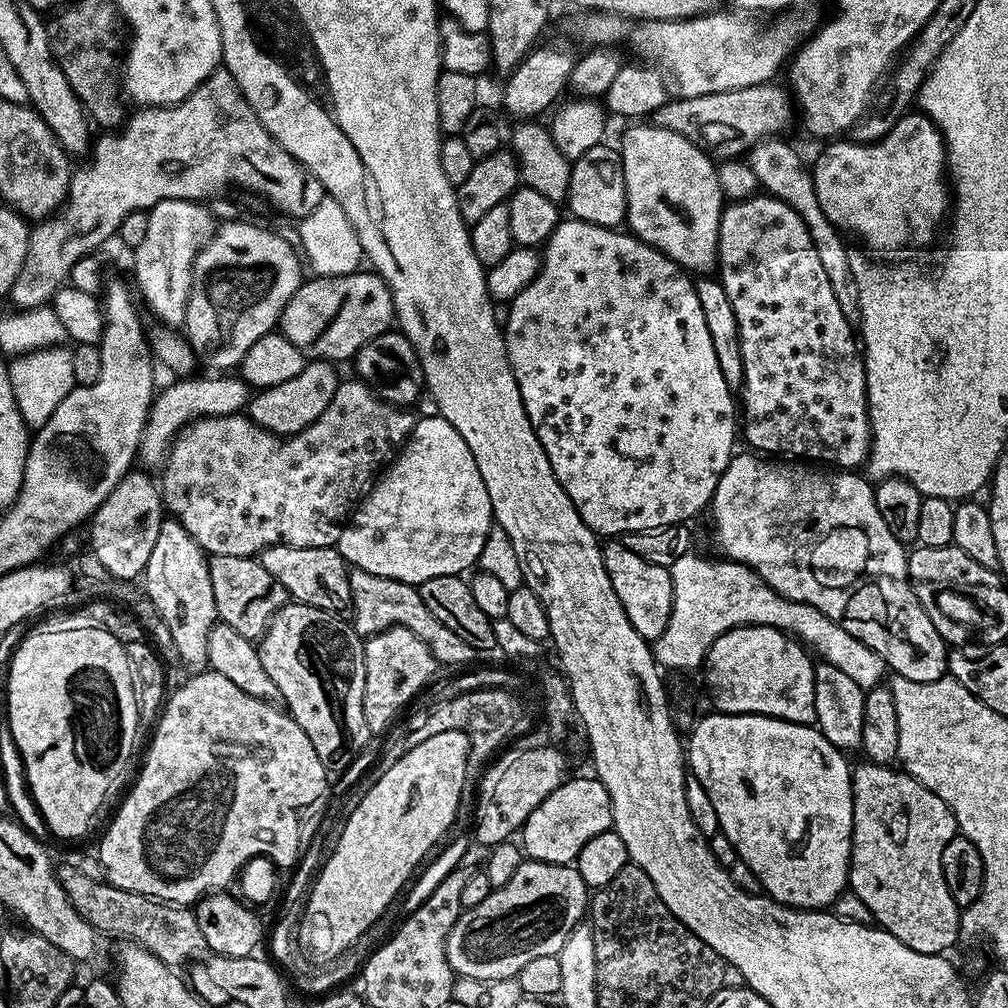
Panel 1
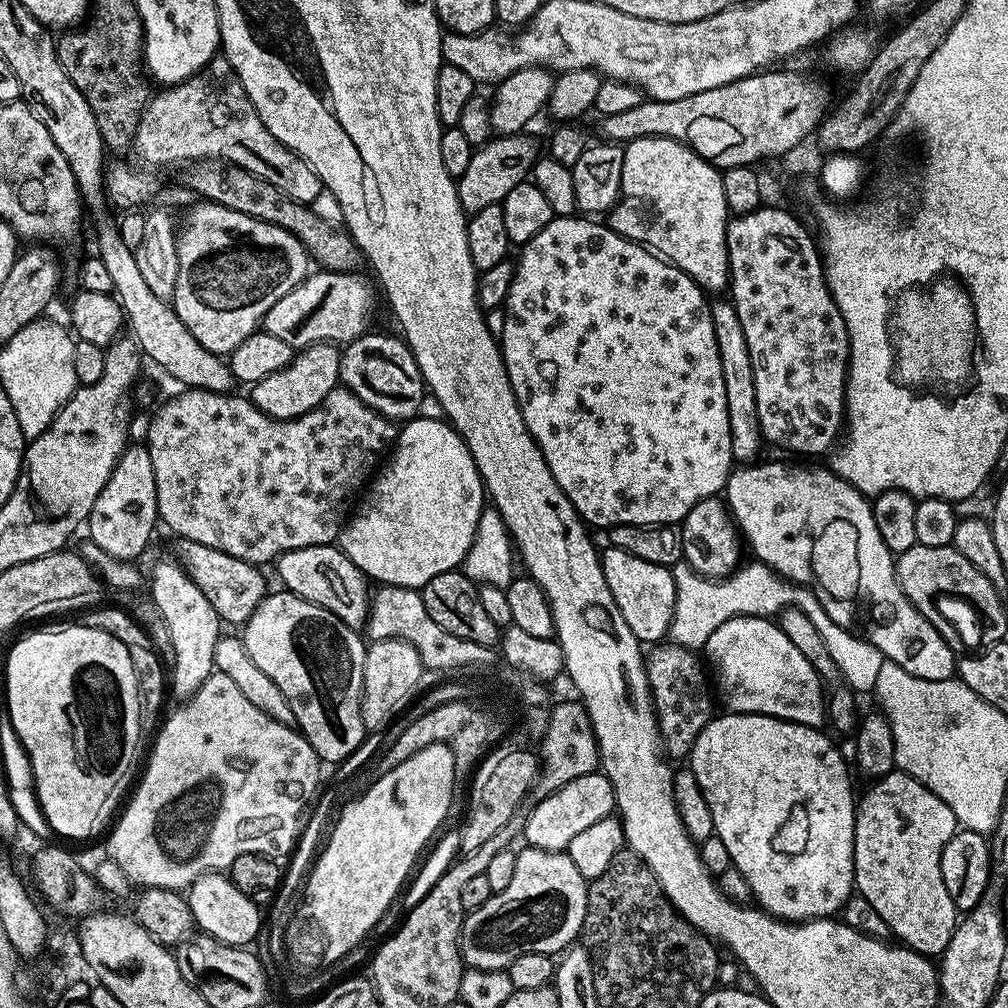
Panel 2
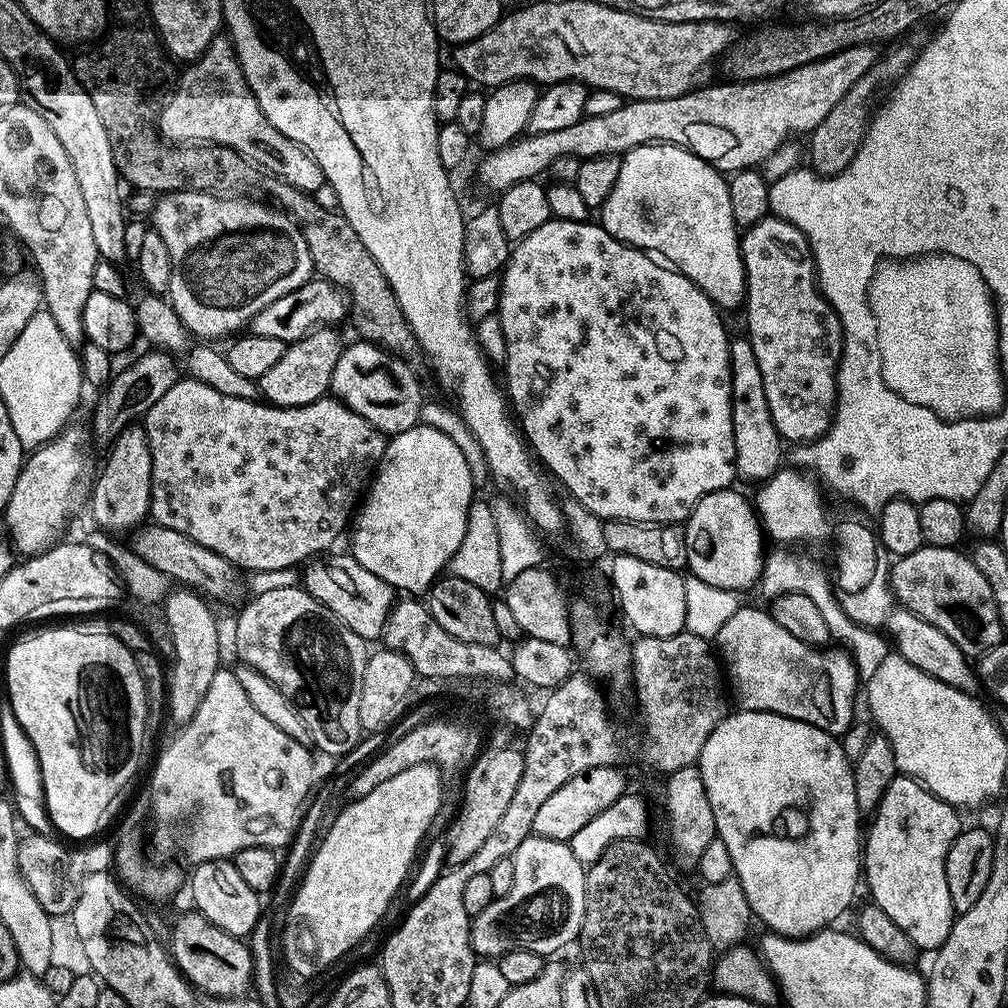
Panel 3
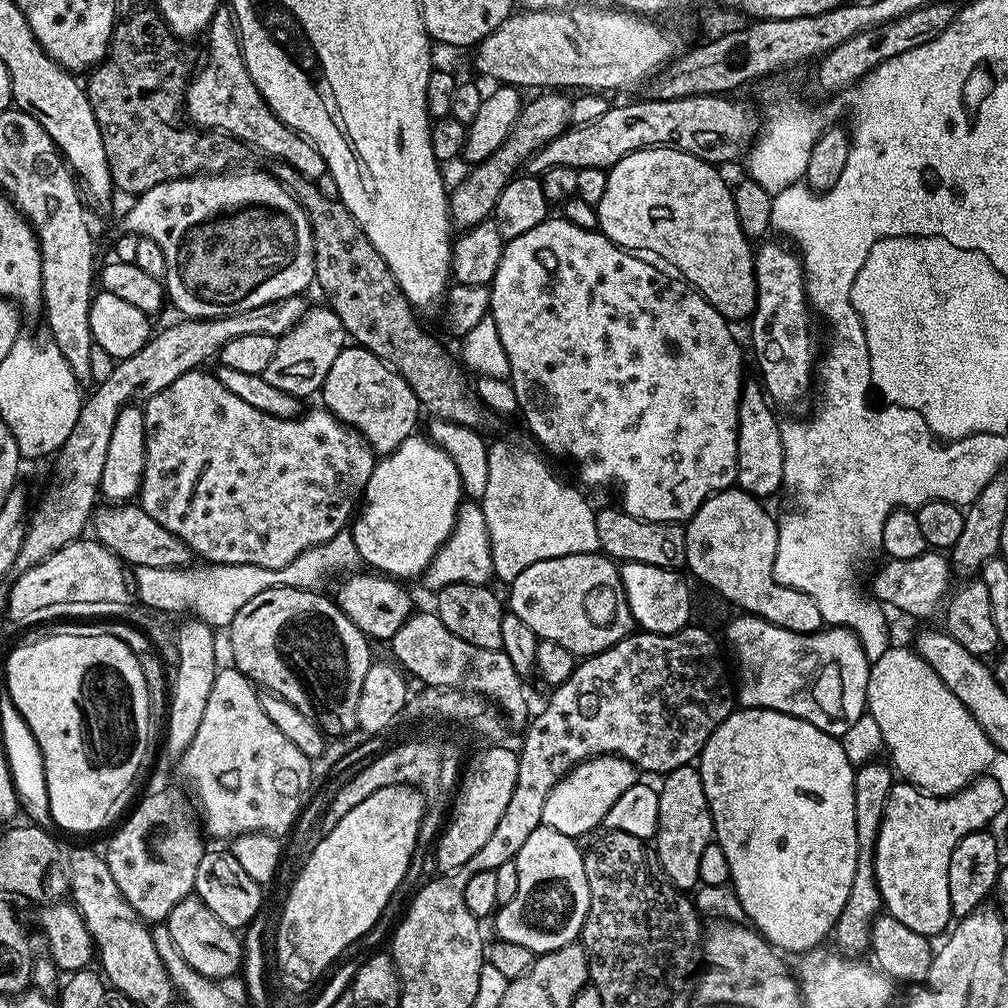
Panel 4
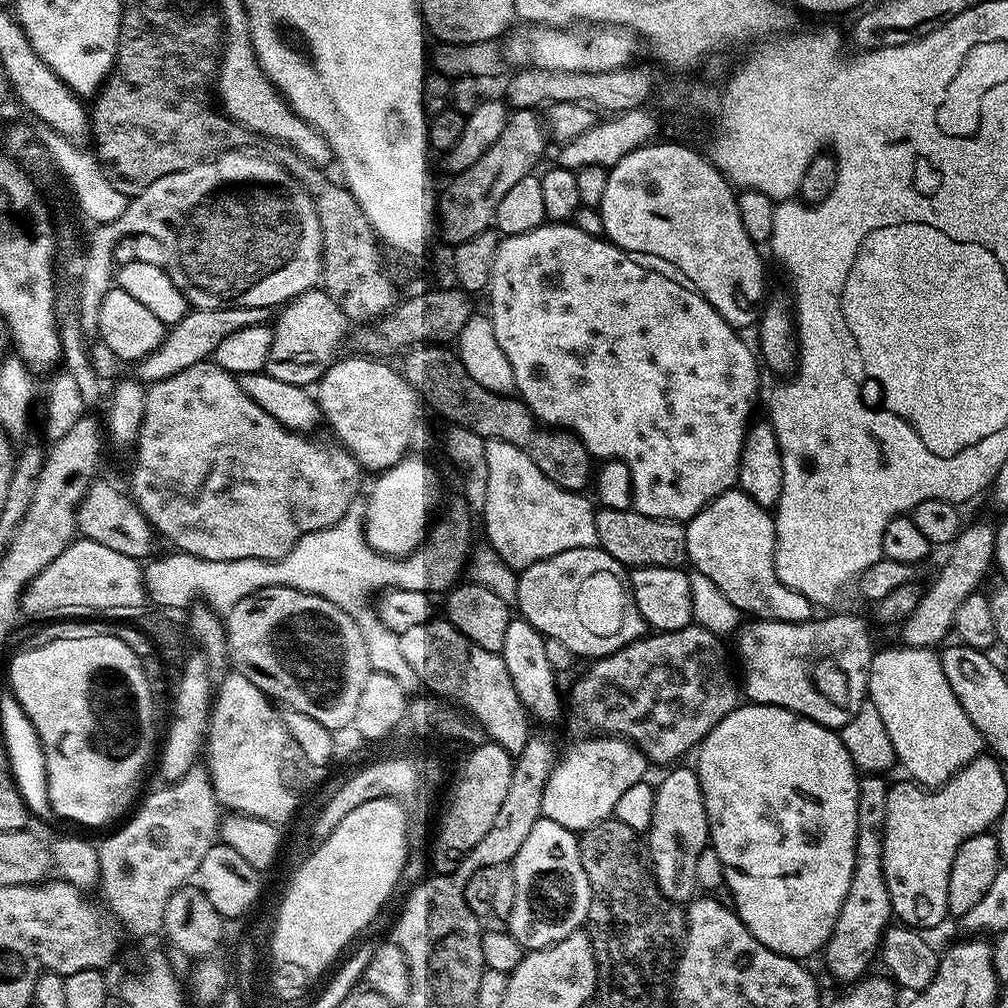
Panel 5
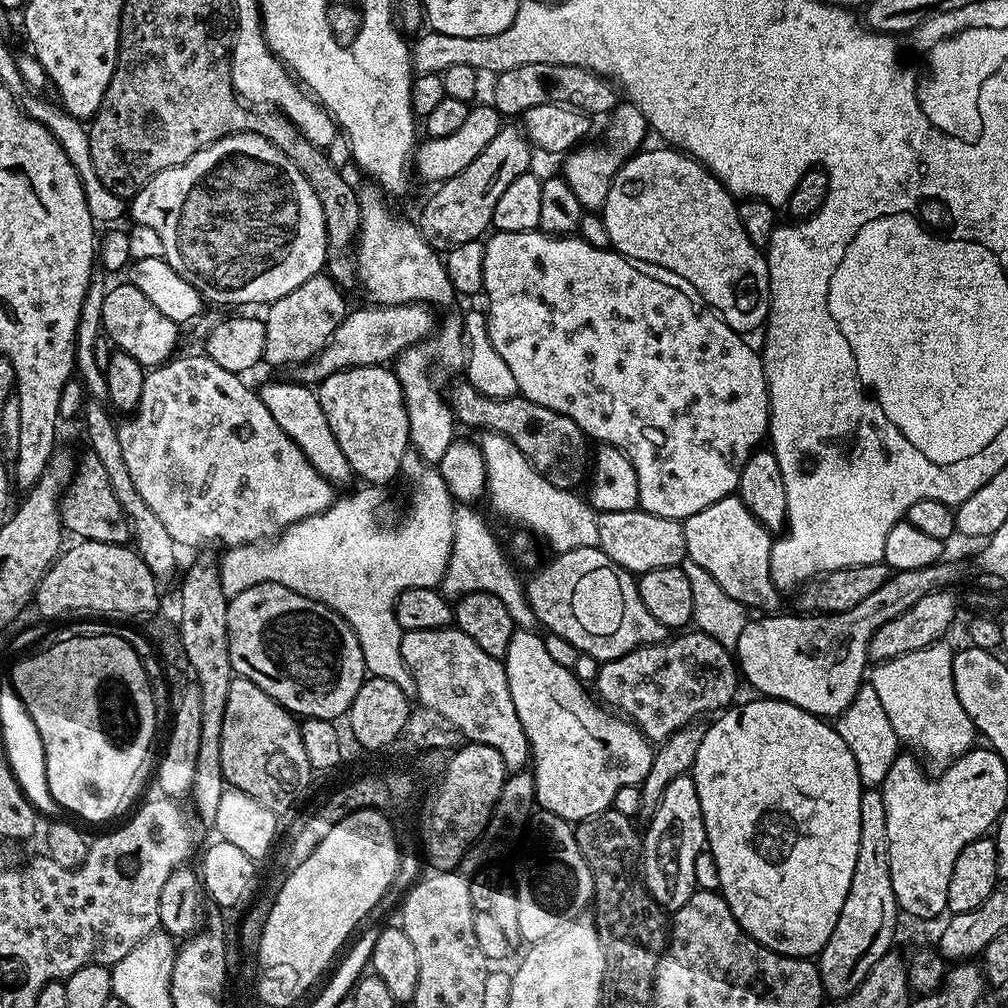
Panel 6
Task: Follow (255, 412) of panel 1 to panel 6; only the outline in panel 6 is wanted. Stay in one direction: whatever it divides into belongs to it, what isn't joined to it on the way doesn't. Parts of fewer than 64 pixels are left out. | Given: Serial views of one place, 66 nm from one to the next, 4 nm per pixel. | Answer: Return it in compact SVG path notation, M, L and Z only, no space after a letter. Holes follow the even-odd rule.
M321 274L302 282L298 290L290 290L282 298L267 305L268 316L263 317L266 330L264 360L272 364L293 364L299 366L314 360L328 341L334 330L350 311L350 304L344 301L345 293L327 274Z

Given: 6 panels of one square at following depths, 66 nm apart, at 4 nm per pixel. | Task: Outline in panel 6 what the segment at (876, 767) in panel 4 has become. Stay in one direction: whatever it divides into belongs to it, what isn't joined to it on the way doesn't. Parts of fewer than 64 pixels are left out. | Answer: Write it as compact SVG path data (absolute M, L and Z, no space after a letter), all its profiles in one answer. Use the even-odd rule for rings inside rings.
M865 787L858 802L858 862L854 862L854 878L842 914L834 922L830 942L818 954L820 981L828 998L850 995L870 974L870 966L878 962L893 947L898 909L894 886L890 882L890 838L886 834L886 802L879 787Z

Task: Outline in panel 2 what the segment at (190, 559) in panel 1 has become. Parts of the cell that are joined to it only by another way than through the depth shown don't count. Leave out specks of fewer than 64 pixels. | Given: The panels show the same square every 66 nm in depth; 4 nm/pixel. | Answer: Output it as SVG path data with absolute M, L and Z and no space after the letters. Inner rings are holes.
M160 560L153 566L150 595L158 610L162 610L166 630L170 630L170 642L174 642L174 662L170 666L171 695L173 692L180 702L186 702L213 674L216 667L214 646L222 635L222 621L183 563L173 560Z

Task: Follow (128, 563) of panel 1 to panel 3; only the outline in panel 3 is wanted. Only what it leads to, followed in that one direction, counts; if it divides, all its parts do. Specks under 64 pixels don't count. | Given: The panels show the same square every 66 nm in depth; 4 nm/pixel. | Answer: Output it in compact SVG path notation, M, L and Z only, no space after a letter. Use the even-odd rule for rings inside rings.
M133 422L111 441L108 461L99 465L92 481L90 509L97 529L108 534L128 532L141 527L149 519L152 507L152 459L150 446L139 423Z

